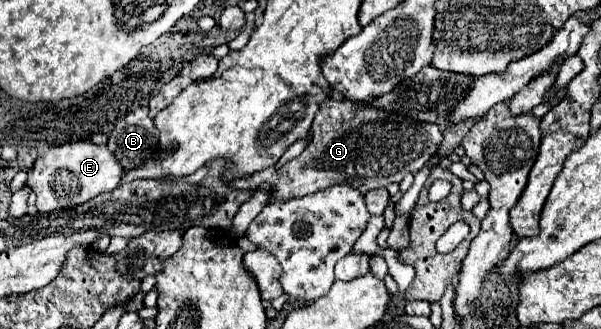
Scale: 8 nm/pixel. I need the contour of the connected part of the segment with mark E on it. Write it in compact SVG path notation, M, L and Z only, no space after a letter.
M75 141L55 147L37 157L33 169L29 171L27 185L37 195L37 209L49 213L61 207L75 207L81 205L99 193L113 191L123 175L123 167L109 155L105 145L95 145L91 141Z

